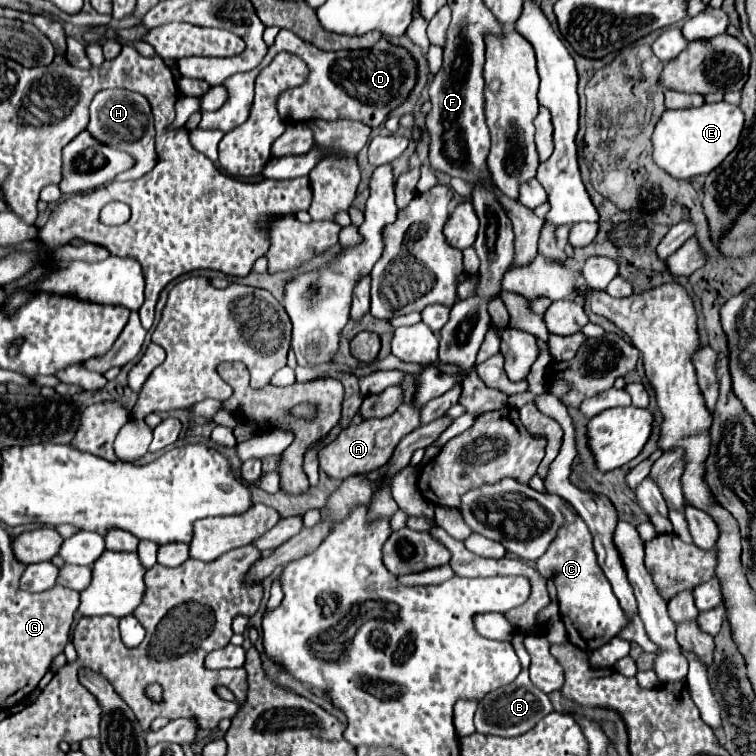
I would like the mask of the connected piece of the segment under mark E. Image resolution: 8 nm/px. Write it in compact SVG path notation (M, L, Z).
M728 102L702 104L700 108L688 110L666 110L652 134L654 162L678 180L696 174L710 174L736 148L742 126L742 110Z

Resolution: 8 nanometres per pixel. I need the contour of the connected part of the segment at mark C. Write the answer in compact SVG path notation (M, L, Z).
M564 510L564 516L566 526L558 530L558 536L552 540L546 554L542 554L534 564L536 570L546 580L552 580L558 590L560 616L566 622L570 642L584 652L592 652L610 642L626 626L626 616L610 588L610 582L602 576L602 568L598 568L592 548L592 534L584 520L574 510Z

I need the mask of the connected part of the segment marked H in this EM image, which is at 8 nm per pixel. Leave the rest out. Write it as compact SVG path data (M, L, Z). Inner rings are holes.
M102 90L94 96L90 104L90 124L86 128L96 140L110 148L118 148L122 152L130 152L134 156L134 168L128 172L120 172L116 180L134 180L150 172L156 164L154 152L154 126L150 104L142 94L134 94L128 90Z

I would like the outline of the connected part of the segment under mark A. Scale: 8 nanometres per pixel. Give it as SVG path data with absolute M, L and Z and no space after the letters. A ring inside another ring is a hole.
M408 402L408 404L402 404L388 418L370 418L360 424L352 424L352 426L344 428L330 446L320 450L320 454L318 454L320 468L338 480L344 480L352 474L364 474L364 472L374 472L374 470L382 468L382 464L386 464L392 450L400 442L400 438L420 426L418 410L420 408L414 402Z

